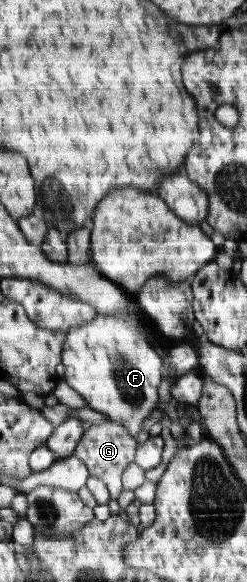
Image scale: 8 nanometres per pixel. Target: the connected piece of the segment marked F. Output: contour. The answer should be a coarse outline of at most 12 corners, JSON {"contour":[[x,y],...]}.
{"contour":[[136,313],[66,331],[63,380],[135,438],[160,355]]}

